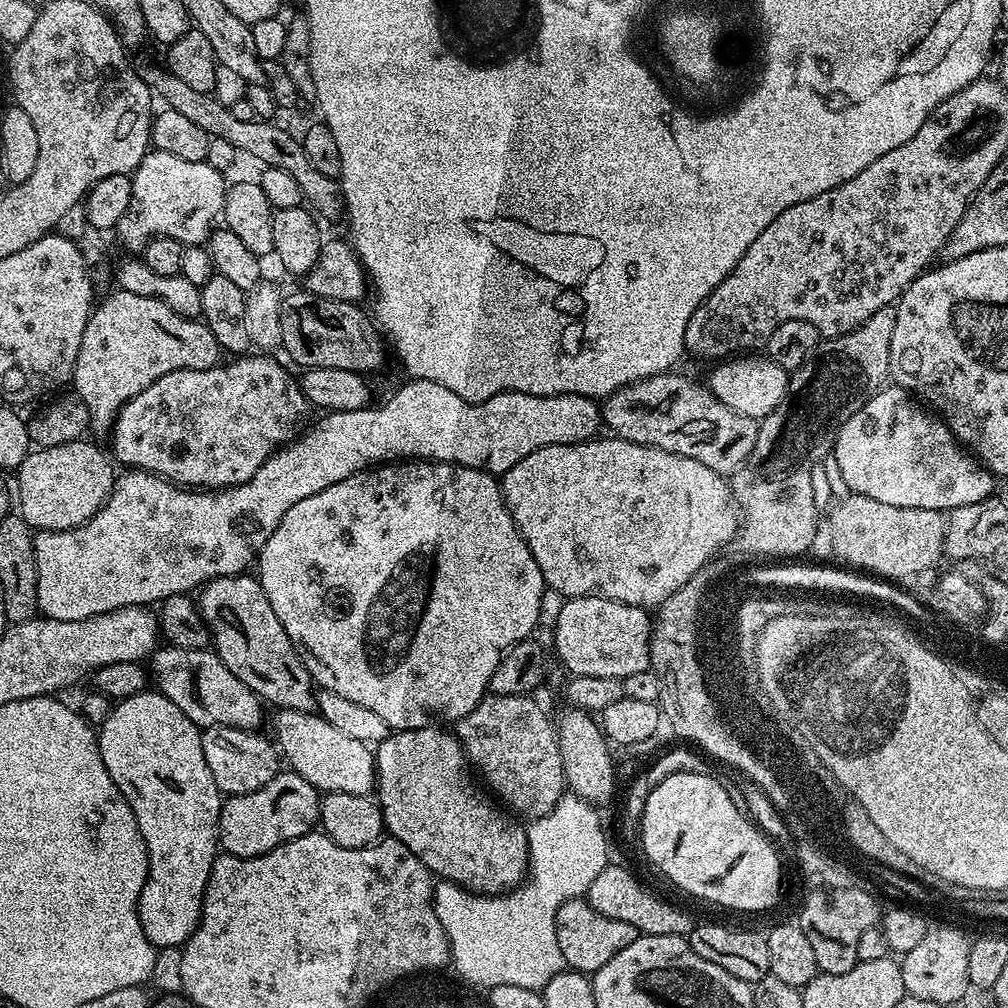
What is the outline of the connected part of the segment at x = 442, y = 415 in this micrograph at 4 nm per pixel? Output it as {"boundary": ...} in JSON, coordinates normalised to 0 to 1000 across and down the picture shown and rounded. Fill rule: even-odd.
{"boundary":[[[406,376],[404,380],[399,382],[386,397],[379,398],[377,402],[374,400],[372,403],[366,403],[359,407],[343,407],[342,409],[327,409],[318,412],[318,417],[310,426],[307,424],[301,432],[291,437],[289,440],[272,449],[256,466],[256,470],[252,470],[252,474],[248,474],[239,480],[234,480],[230,484],[191,486],[173,480],[169,476],[164,476],[162,472],[155,472],[152,468],[143,468],[140,464],[120,467],[120,472],[118,469],[114,473],[111,489],[107,491],[107,497],[81,522],[70,524],[69,526],[62,526],[61,528],[37,527],[33,531],[34,554],[36,555],[36,564],[38,565],[39,610],[49,615],[77,617],[85,613],[93,613],[97,609],[112,607],[118,603],[151,601],[156,597],[161,597],[167,591],[189,588],[212,573],[237,571],[243,565],[249,564],[246,563],[249,560],[251,563],[252,557],[264,542],[268,530],[272,530],[272,526],[276,526],[276,518],[280,518],[280,514],[284,514],[284,506],[288,506],[288,502],[292,502],[292,498],[300,498],[300,494],[308,494],[308,490],[315,490],[315,486],[323,486],[323,482],[331,482],[335,478],[339,478],[339,474],[347,474],[352,468],[360,468],[370,462],[386,458],[404,458],[412,455],[432,456],[434,458],[457,460],[463,464],[476,464],[479,468],[499,470],[505,468],[510,462],[514,462],[514,458],[518,458],[518,454],[522,454],[522,450],[530,450],[530,446],[541,444],[547,440],[575,440],[578,437],[588,436],[594,430],[591,428],[597,425],[596,402],[585,393],[574,393],[573,391],[531,393],[530,391],[518,391],[517,389],[495,389],[490,391],[490,395],[482,395],[477,401],[467,401],[462,399],[462,395],[454,395],[454,391],[450,391],[450,387],[442,387],[442,383],[438,383],[435,379]]]}

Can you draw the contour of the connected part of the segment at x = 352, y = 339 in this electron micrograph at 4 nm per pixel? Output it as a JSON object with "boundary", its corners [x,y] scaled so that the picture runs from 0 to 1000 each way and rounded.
{"boundary":[[[305,288],[290,290],[279,300],[280,345],[292,360],[304,365],[330,365],[358,371],[373,369],[381,361],[383,337],[372,316],[347,298],[319,296]]]}

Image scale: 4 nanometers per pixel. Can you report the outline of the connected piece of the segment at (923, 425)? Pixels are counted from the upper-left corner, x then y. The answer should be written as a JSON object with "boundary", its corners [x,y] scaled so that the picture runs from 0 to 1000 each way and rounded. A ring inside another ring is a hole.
{"boundary":[[[878,383],[872,389],[868,389],[844,415],[833,424],[833,430],[829,432],[827,441],[827,453],[829,452],[829,464],[833,467],[833,472],[837,475],[837,480],[841,483],[842,489],[859,494],[867,494],[867,498],[879,498],[879,502],[891,502],[892,504],[918,504],[928,508],[937,508],[950,502],[962,502],[975,496],[981,495],[985,491],[984,479],[986,473],[982,465],[977,464],[963,448],[959,447],[955,440],[949,437],[948,432],[942,428],[940,422],[937,420],[932,412],[924,411],[920,413],[911,402],[908,401],[906,394],[892,383]]]}

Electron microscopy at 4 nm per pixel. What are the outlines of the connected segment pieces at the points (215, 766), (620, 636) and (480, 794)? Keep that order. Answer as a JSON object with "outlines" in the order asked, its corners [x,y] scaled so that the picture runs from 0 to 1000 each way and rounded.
{"outlines":[[[[220,720],[219,722],[203,722],[199,725],[200,748],[204,748],[204,760],[208,760],[208,768],[212,768],[212,776],[219,787],[226,790],[248,788],[264,776],[274,771],[280,762],[280,750],[275,739],[262,730],[254,730],[253,725],[245,726],[239,722]]],[[[597,589],[569,591],[559,596],[552,611],[552,651],[564,663],[567,671],[609,673],[618,676],[625,669],[644,666],[648,612],[628,599],[602,595]]],[[[437,720],[393,724],[377,738],[372,739],[373,781],[371,786],[381,809],[384,828],[402,837],[407,847],[415,850],[430,870],[438,874],[454,877],[466,885],[477,887],[495,887],[515,881],[524,867],[524,826],[521,818],[519,816],[516,818],[515,813],[505,809],[477,781],[464,757],[463,750],[460,749],[460,742],[456,735],[447,725],[439,726],[440,724]]]]}

